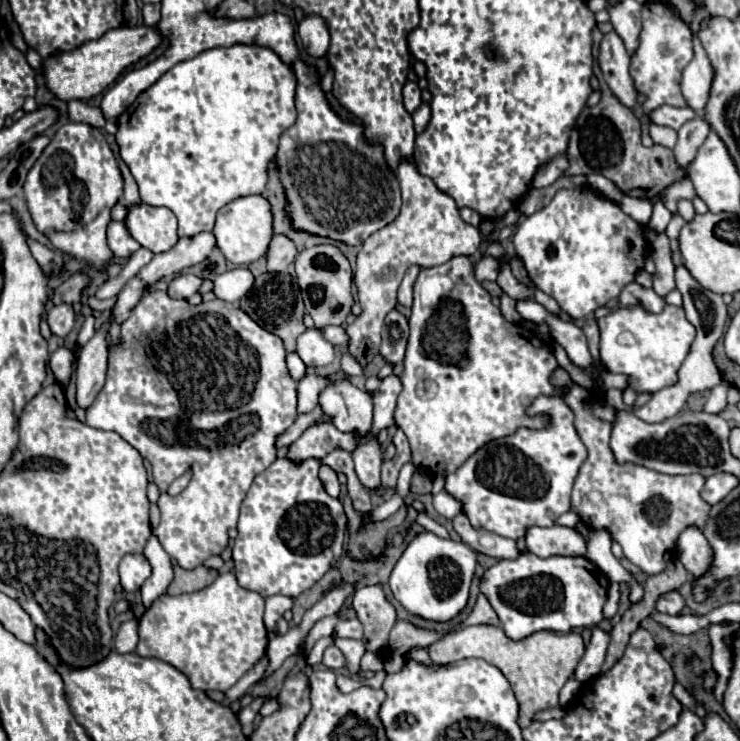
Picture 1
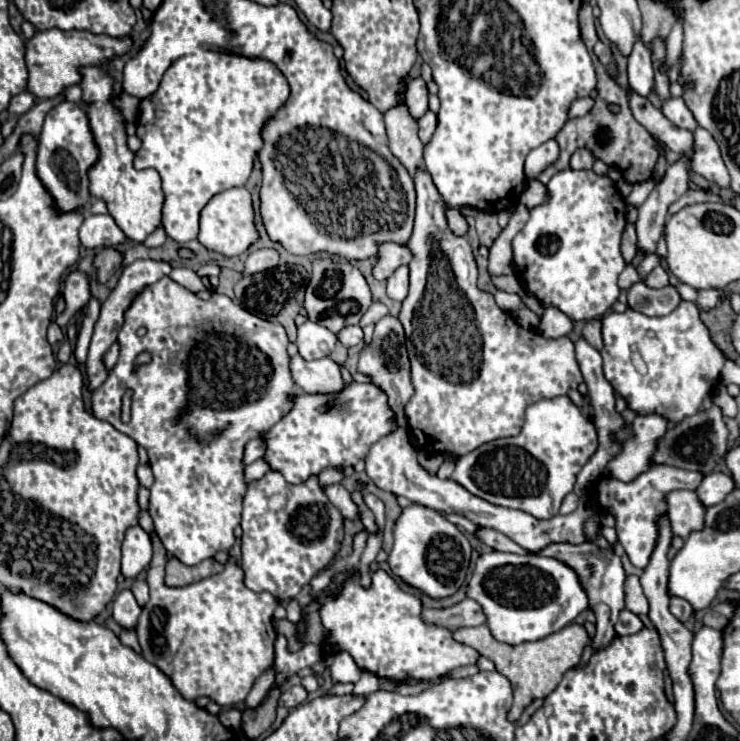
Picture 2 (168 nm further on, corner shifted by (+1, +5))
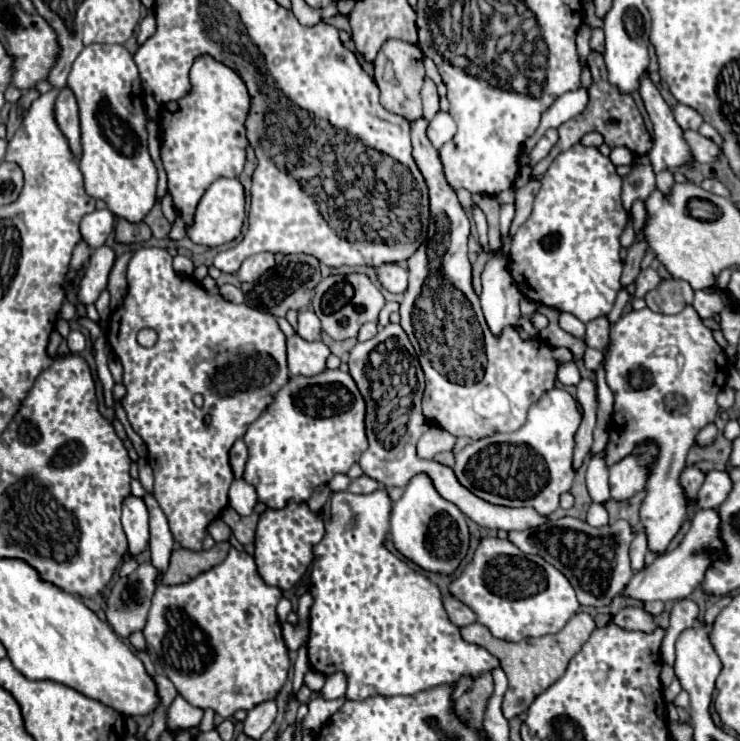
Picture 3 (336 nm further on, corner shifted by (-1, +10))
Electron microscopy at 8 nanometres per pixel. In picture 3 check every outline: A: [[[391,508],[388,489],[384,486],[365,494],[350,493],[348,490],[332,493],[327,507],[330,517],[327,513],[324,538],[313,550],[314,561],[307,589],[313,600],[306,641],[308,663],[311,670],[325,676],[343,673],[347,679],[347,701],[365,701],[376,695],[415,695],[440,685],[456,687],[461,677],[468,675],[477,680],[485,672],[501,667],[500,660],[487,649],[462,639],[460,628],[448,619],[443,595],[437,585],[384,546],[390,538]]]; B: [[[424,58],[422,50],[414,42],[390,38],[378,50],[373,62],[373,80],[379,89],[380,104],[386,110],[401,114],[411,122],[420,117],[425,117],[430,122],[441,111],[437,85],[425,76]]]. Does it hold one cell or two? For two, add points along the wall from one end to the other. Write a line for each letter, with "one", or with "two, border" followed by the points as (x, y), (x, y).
A: one
B: two, border (425, 76), (420, 88), (423, 116)

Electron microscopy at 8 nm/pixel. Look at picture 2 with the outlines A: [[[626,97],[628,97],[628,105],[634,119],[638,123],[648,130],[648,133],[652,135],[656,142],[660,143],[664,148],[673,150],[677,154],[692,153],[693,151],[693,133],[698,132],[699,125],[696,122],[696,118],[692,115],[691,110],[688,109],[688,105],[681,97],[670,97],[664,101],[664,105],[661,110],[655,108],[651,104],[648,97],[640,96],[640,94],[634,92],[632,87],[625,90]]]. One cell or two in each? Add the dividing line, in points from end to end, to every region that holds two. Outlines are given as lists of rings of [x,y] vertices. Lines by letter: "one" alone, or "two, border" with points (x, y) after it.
A: two, border (661, 110), (661, 113), (669, 121), (693, 132)

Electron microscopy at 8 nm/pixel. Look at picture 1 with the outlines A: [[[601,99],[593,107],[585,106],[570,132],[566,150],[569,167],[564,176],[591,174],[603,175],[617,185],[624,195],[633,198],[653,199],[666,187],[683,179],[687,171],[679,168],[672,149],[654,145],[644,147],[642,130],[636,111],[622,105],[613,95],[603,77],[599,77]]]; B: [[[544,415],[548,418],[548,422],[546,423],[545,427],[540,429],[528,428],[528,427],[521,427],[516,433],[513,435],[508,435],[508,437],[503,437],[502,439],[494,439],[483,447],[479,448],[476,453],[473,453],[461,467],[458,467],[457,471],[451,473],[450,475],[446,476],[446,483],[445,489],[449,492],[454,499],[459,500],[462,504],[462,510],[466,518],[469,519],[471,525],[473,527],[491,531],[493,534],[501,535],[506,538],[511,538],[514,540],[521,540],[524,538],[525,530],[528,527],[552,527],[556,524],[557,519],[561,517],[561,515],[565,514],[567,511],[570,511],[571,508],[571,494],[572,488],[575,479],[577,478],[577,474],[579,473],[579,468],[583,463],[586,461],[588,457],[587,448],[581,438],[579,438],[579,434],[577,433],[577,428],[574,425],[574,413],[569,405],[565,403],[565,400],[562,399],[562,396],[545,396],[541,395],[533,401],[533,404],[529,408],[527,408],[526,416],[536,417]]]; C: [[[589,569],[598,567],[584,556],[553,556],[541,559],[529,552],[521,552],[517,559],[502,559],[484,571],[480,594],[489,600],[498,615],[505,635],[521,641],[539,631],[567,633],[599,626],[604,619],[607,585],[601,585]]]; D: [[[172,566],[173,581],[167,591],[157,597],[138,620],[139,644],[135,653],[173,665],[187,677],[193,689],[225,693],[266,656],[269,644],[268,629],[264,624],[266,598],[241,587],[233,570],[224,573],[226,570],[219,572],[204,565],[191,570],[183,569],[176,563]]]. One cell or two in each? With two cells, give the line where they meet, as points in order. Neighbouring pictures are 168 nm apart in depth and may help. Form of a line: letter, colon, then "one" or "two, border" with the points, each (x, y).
A: one
B: one
C: one
D: two, border (221, 571), (212, 582), (198, 590), (176, 595), (166, 593)

